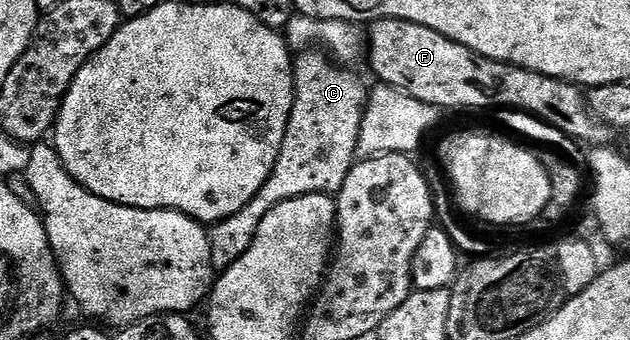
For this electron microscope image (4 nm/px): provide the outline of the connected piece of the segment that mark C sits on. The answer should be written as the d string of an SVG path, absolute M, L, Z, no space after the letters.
M306 49L299 54L302 56L294 59L294 104L288 129L284 133L284 145L280 149L280 157L276 157L276 165L268 181L262 186L260 193L256 193L256 197L252 197L252 201L248 201L248 205L240 209L240 213L209 228L212 265L215 272L228 270L232 265L236 265L236 261L240 261L240 257L244 257L244 253L248 253L256 237L256 229L260 229L260 221L272 209L276 209L276 205L305 195L334 195L342 188L344 177L348 177L348 173L359 158L360 125L364 120L368 87L362 84L360 76L350 72L349 66L339 65L333 58L317 53L322 54L314 49Z

